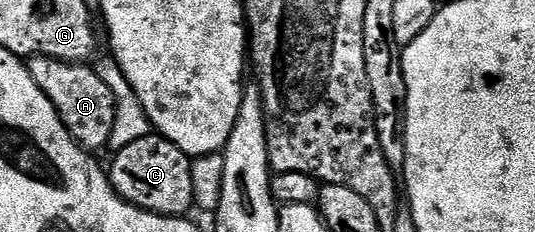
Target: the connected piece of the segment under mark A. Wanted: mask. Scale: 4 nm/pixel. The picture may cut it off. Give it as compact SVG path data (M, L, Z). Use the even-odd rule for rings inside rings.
M33 56L26 61L29 74L37 86L53 102L61 122L75 139L75 143L87 149L88 152L98 153L98 148L107 148L113 134L113 118L115 117L115 99L113 90L105 86L94 67L87 64L70 64L48 56Z

